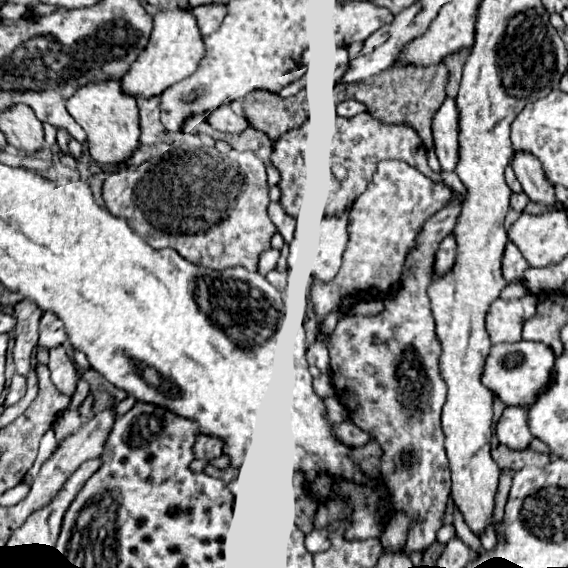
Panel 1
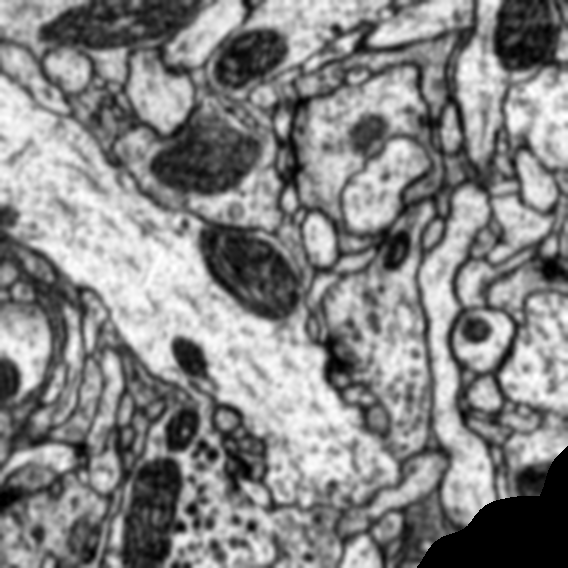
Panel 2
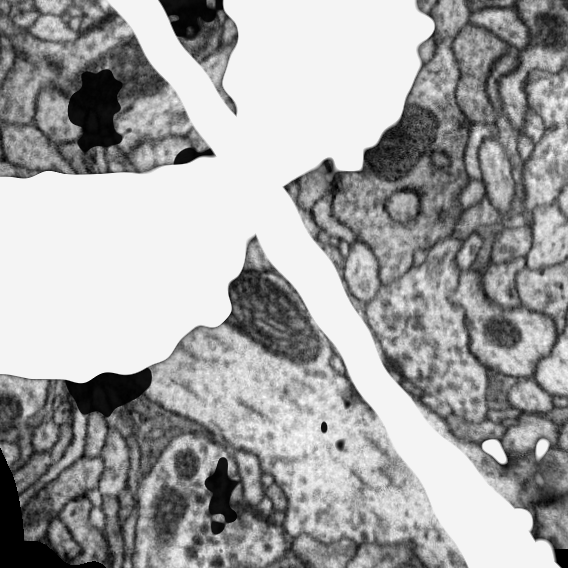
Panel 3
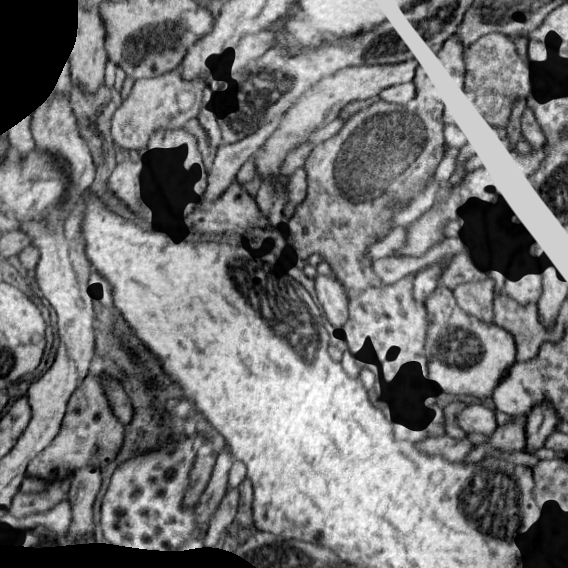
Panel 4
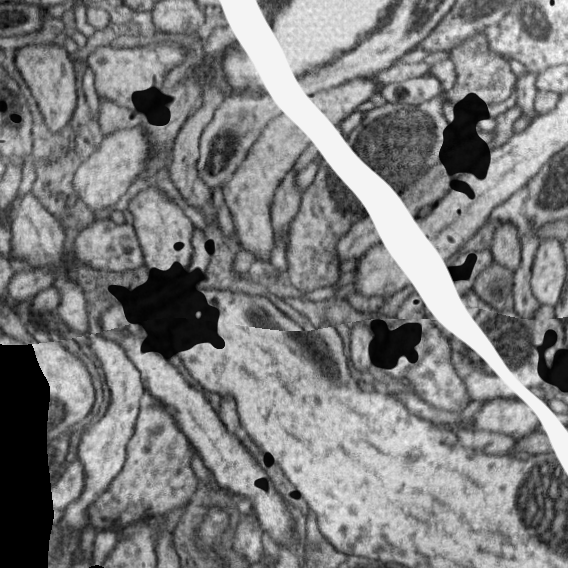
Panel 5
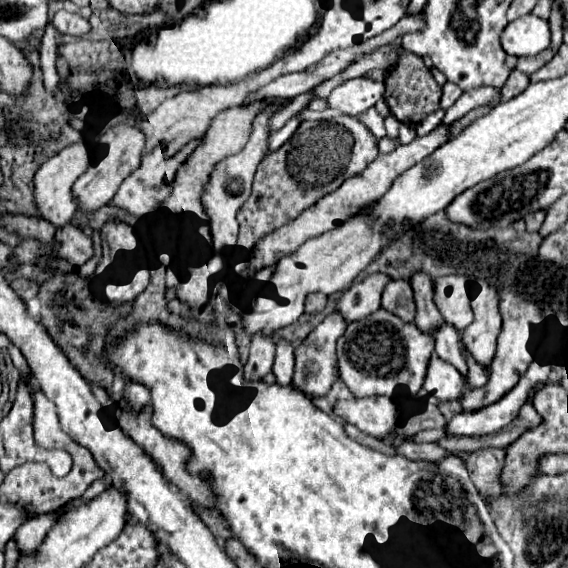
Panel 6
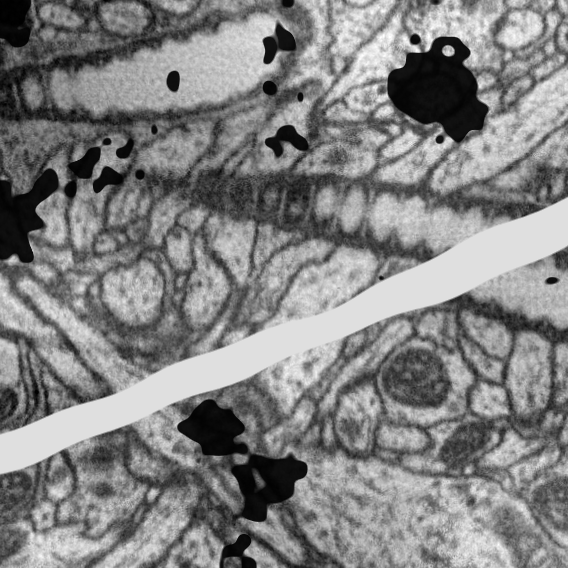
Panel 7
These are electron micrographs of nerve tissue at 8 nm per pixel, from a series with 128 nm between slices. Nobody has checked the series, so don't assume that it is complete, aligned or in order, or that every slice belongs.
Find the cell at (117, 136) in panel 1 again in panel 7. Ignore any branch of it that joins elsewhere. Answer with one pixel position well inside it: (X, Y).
(134, 294)

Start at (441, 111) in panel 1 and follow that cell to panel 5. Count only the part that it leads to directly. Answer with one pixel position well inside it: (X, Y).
(506, 246)

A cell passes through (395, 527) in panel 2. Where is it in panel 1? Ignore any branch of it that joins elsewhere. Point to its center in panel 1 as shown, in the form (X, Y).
(396, 400)

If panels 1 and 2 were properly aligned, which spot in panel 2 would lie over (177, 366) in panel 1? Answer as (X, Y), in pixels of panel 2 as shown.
(198, 328)

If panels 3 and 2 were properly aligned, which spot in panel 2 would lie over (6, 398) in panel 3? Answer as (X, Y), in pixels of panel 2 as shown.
(8, 359)

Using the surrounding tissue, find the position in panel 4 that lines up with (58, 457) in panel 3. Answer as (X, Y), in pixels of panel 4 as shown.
(37, 422)

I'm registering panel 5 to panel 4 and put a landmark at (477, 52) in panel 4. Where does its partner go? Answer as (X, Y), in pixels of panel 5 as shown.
(458, 55)

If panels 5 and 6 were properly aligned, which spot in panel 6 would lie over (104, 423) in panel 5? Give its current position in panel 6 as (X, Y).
(14, 420)

